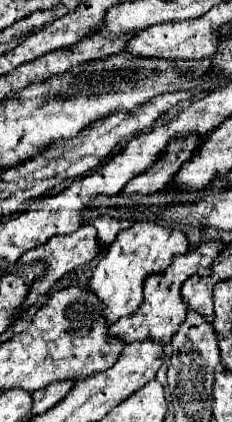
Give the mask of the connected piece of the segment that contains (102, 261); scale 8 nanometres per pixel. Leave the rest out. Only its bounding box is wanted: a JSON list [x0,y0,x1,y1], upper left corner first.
[89,220,189,324]

